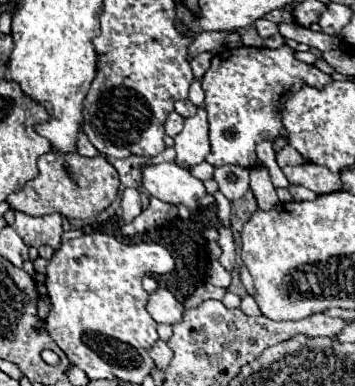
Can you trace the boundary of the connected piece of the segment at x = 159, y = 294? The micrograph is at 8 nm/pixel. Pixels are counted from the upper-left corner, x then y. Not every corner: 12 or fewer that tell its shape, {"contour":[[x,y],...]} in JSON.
{"contour":[[162,287],[148,295],[146,309],[156,323],[178,323],[182,303]]}

